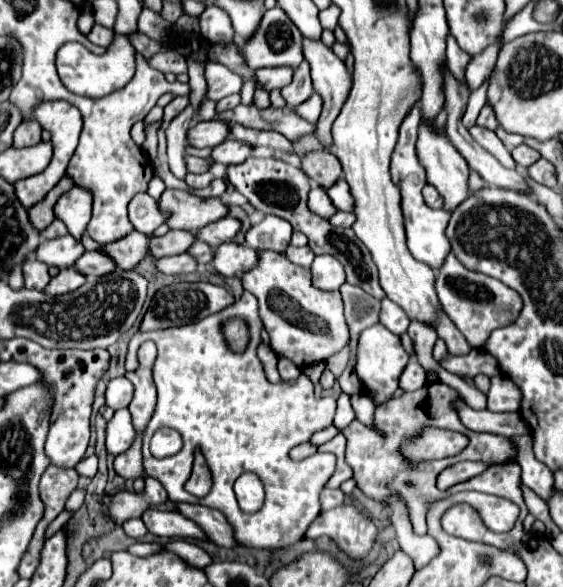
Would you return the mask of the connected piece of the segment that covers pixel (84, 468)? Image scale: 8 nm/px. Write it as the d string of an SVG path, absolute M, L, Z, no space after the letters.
M88 456L88 458L84 458L82 462L76 464L76 470L78 470L80 476L92 478L92 476L96 474L96 470L98 470L98 458L96 458L96 456Z

